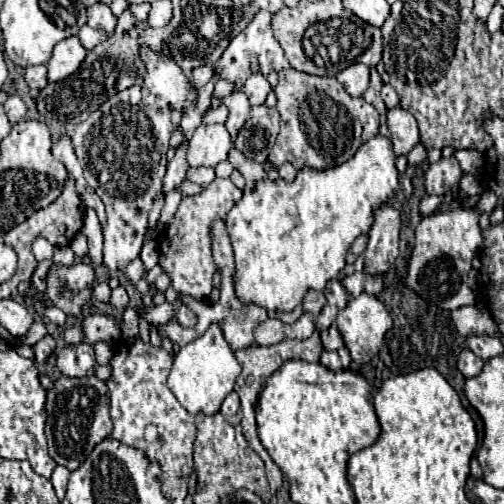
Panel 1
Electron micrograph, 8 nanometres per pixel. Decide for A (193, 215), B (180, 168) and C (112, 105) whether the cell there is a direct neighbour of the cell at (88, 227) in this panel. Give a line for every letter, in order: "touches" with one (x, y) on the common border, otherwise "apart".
A: apart
B: apart
C: touches (102, 246)

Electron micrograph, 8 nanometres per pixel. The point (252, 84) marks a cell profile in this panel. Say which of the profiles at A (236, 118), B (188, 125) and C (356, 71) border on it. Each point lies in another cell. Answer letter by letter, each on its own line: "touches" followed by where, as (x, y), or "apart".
A: touches (247, 97)
B: apart
C: apart

